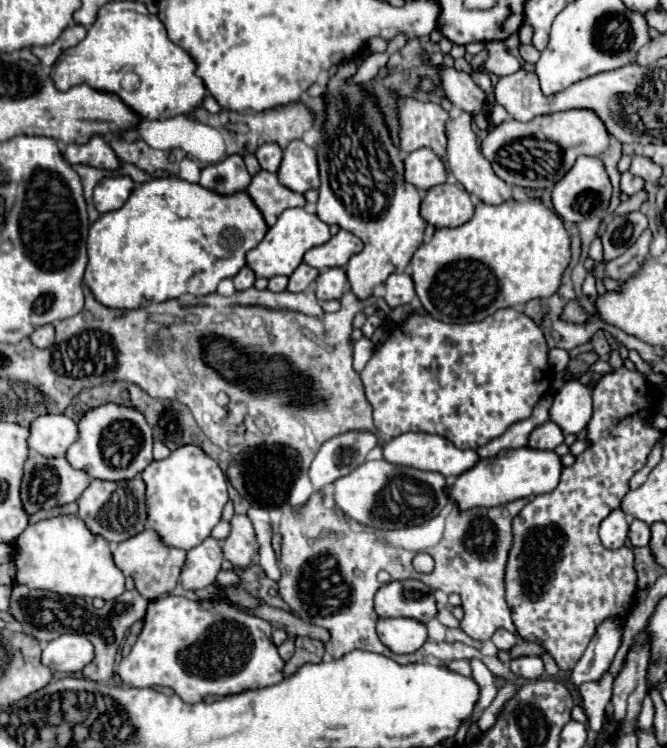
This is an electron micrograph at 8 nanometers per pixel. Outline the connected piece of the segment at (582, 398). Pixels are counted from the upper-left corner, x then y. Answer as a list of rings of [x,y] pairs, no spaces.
[[[578,380],[566,382],[554,396],[550,420],[556,422],[564,434],[578,434],[592,418],[592,392]]]

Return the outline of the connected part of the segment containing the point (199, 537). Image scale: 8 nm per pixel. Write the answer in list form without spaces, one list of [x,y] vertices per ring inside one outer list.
[[[180,446],[166,460],[154,460],[142,472],[142,480],[146,482],[148,528],[154,528],[166,546],[188,550],[206,540],[228,502],[226,476],[198,446]]]

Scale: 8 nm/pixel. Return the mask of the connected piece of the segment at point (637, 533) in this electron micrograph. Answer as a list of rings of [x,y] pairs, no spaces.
[[[630,520],[630,532],[628,538],[634,546],[648,546],[650,542],[650,524],[644,524],[642,520]]]

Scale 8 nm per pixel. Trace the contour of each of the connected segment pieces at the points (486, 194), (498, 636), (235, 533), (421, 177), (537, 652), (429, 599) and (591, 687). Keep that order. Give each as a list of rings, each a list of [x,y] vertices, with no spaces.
[[[468,112],[452,114],[452,118],[446,124],[446,138],[448,138],[448,146],[446,146],[448,168],[456,176],[456,180],[466,188],[466,192],[478,196],[486,204],[502,204],[512,198],[512,188],[494,174],[490,162],[482,156],[476,134],[472,130],[472,116]]]
[[[500,628],[500,630],[496,630],[496,632],[494,632],[492,642],[496,644],[496,648],[498,648],[498,650],[510,650],[510,648],[516,644],[516,636],[514,636],[514,634],[510,634],[508,630]]]
[[[234,514],[230,524],[232,532],[222,542],[222,552],[236,568],[248,568],[256,554],[256,536],[252,522],[248,520],[248,516]]]
[[[420,148],[404,158],[406,164],[406,182],[414,184],[418,190],[428,190],[436,184],[446,182],[446,168],[440,156],[430,148]]]
[[[520,640],[512,650],[510,650],[510,658],[520,658],[520,656],[542,656],[546,650],[536,644],[536,642],[528,642],[528,640]]]
[[[420,580],[390,582],[376,592],[374,608],[380,618],[414,618],[422,624],[436,616],[434,592]]]
[[[604,674],[603,682],[584,682],[580,686],[582,706],[588,714],[588,724],[592,730],[600,732],[604,722],[604,710],[610,704],[614,678],[611,674]]]

